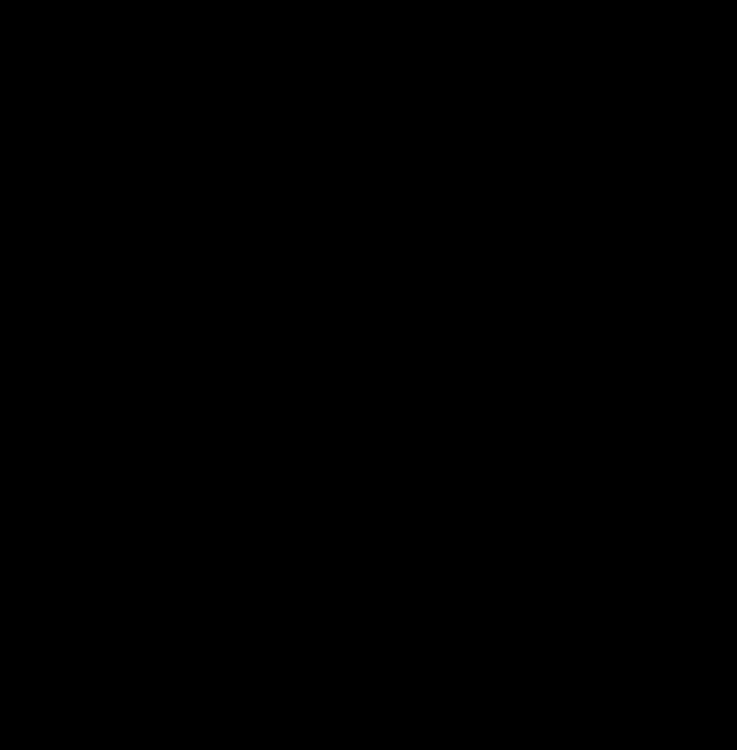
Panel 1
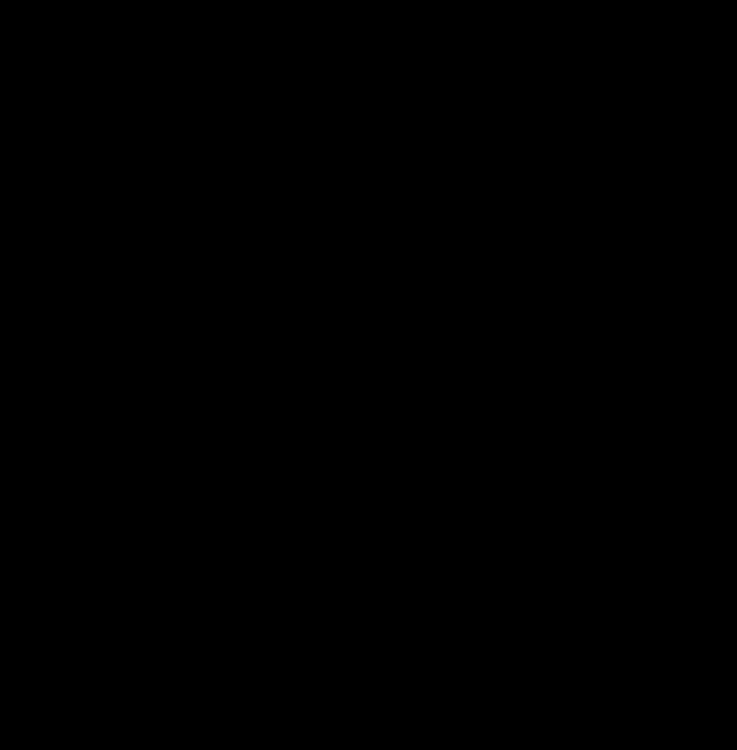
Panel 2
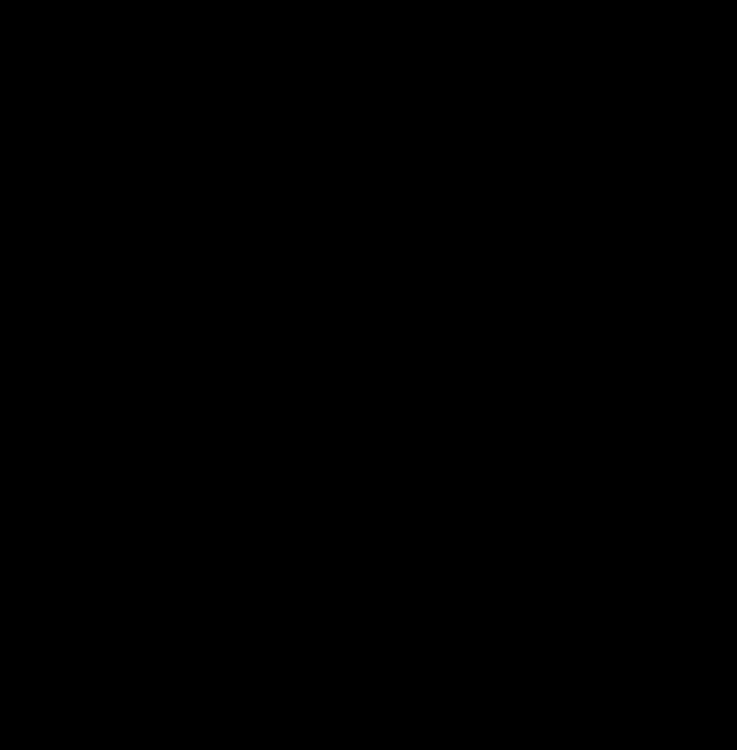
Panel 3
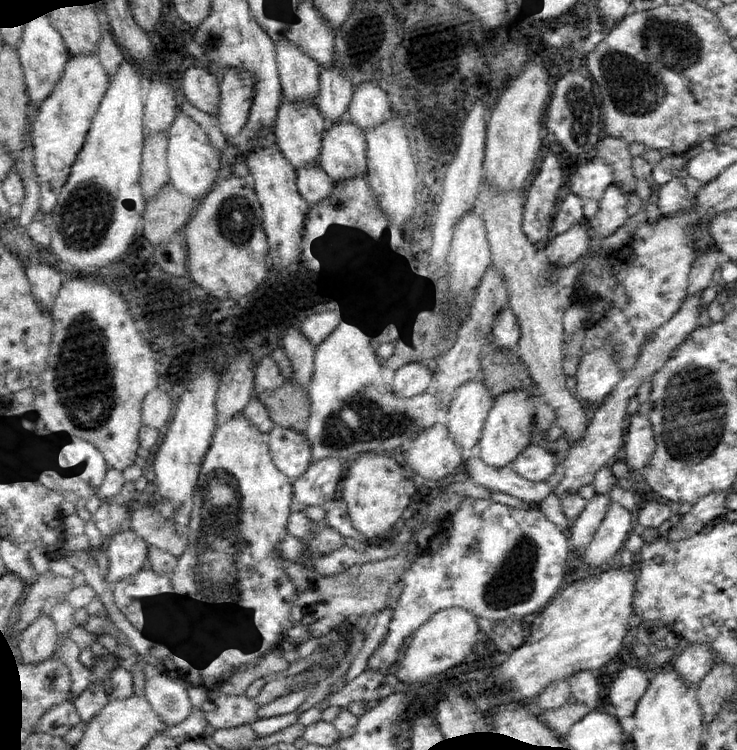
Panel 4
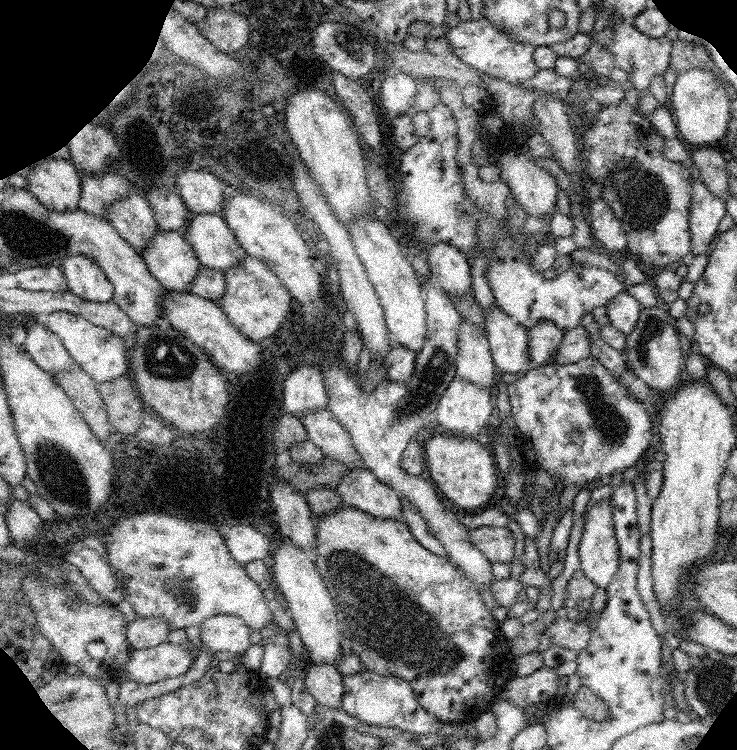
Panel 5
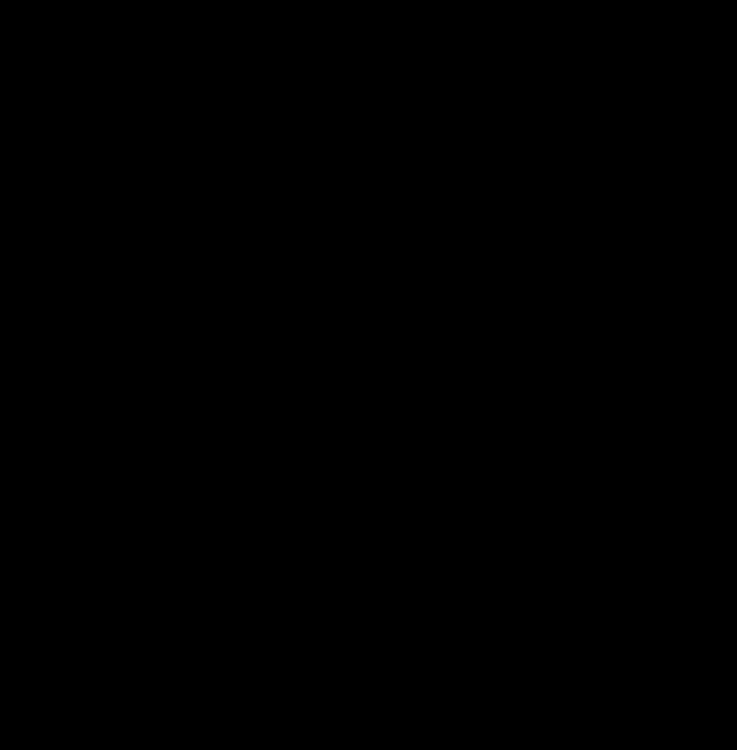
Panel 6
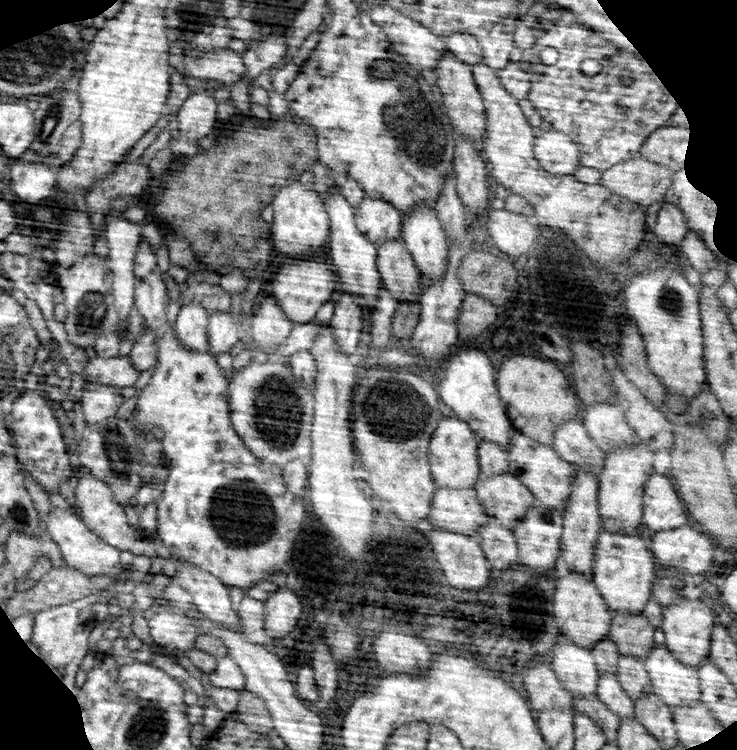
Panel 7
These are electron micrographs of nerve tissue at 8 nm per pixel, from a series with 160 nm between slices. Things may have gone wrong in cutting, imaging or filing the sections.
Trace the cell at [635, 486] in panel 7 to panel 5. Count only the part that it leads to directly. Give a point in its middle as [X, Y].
[88, 280]

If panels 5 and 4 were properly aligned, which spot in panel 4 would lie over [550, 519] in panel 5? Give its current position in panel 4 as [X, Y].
[402, 604]

